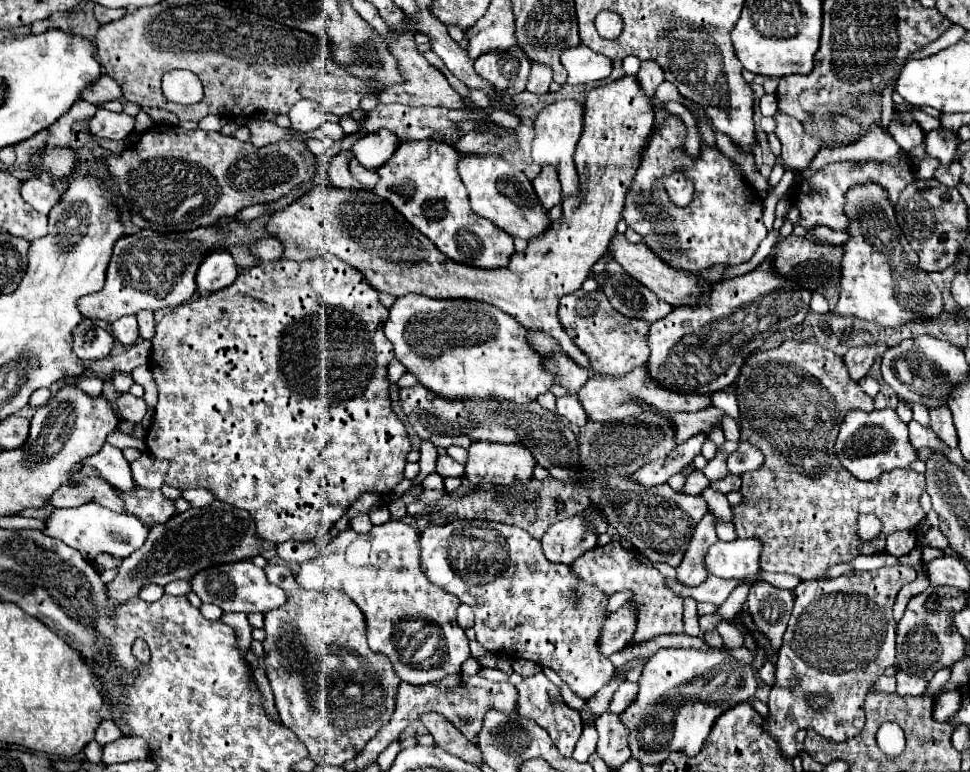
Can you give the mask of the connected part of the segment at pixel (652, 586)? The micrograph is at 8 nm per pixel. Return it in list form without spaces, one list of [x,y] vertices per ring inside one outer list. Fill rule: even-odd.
[[[609,541],[607,545],[597,545],[583,553],[577,561],[573,561],[571,569],[579,575],[579,579],[587,585],[595,585],[605,595],[613,595],[615,591],[631,591],[633,597],[629,603],[635,605],[637,629],[629,645],[637,645],[649,639],[655,639],[663,633],[683,633],[683,599],[665,583],[665,577],[651,565],[639,561],[639,557],[623,547],[621,541]]]

